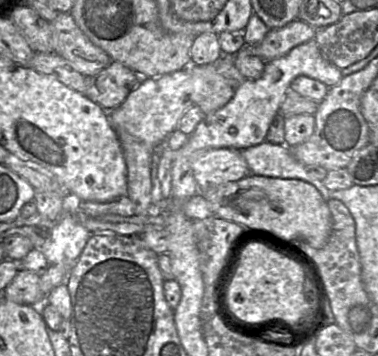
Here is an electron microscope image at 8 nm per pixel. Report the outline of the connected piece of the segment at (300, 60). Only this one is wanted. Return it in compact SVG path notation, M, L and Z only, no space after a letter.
M315 39L298 45L284 56L266 61L264 73L256 80L246 79L233 98L222 108L208 113L189 135L185 145L174 152L171 197L181 202L199 192L193 175L192 161L207 148L231 148L243 150L266 141L269 127L280 112L282 101L290 91L292 81L307 76L331 88L340 83L342 71L330 63L321 53Z

